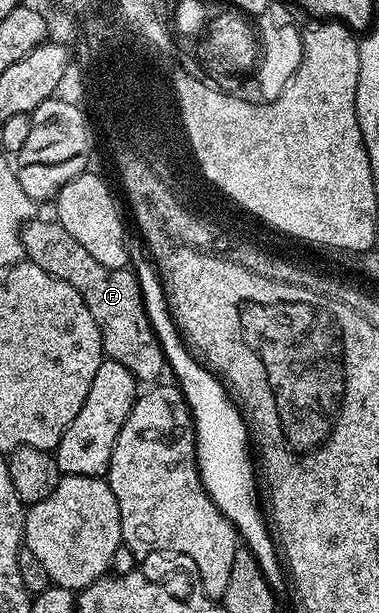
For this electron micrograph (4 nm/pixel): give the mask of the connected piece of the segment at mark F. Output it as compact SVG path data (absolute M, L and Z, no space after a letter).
M37 217L25 223L20 230L20 240L27 262L38 265L38 269L46 269L46 273L74 285L74 289L82 293L86 309L90 309L94 321L98 321L105 356L118 361L118 365L126 365L141 384L155 384L161 378L159 375L166 371L166 360L131 270L106 269L106 265L98 265L98 261L94 261L94 257L90 257L90 253L86 253L86 249L82 249L82 245L78 245L78 241L74 241L52 217Z

